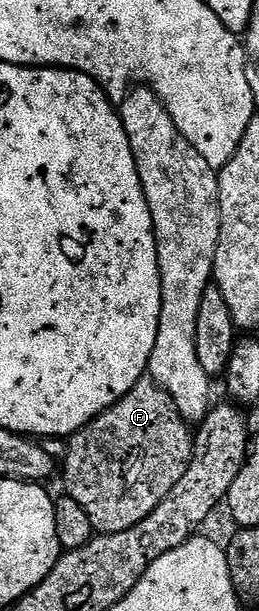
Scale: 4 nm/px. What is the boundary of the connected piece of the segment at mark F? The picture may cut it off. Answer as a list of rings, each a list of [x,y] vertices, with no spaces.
[[[144,377],[140,383],[133,385],[125,397],[121,397],[105,413],[101,413],[89,425],[85,425],[66,440],[67,456],[61,459],[61,475],[65,494],[73,497],[81,509],[85,509],[89,517],[89,525],[100,535],[125,533],[125,529],[133,529],[133,525],[141,525],[165,497],[169,497],[169,489],[185,477],[185,469],[191,460],[193,431],[177,413],[177,405],[152,381]]]

